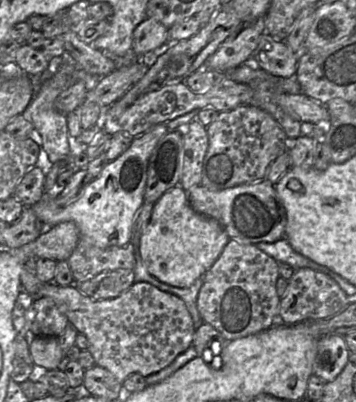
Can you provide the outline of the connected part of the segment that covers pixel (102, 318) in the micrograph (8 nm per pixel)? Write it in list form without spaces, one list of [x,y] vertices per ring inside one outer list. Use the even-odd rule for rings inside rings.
[[[51,282],[45,283],[35,297],[52,298],[58,309],[68,318],[69,325],[88,339],[87,350],[92,354],[96,365],[108,370],[122,383],[132,374],[141,374],[146,378],[169,366],[178,355],[192,345],[196,331],[185,302],[178,296],[161,291],[147,282],[135,282],[118,297],[105,300],[92,300],[78,291],[74,285],[60,286]]]

